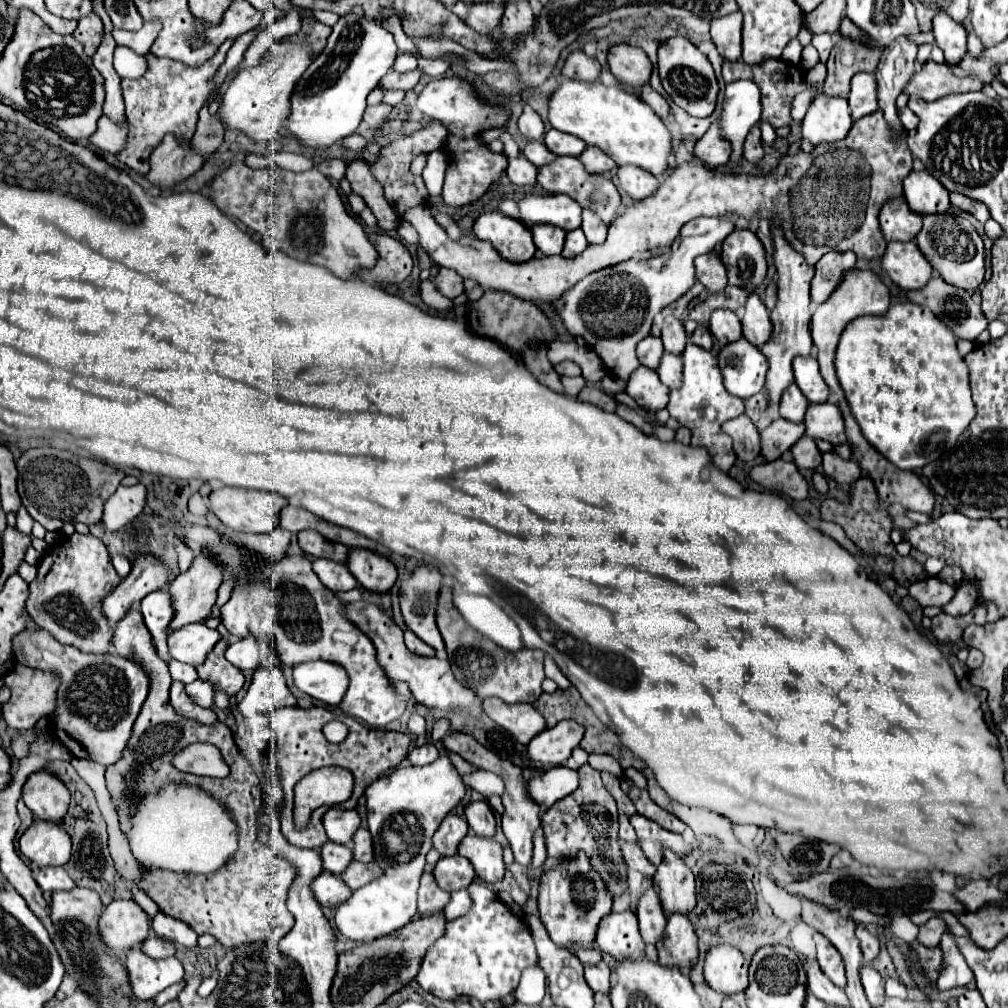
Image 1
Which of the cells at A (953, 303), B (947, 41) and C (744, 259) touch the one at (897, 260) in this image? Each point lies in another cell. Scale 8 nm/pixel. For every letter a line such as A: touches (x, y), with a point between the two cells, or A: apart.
A: touches (922, 286)
B: apart
C: apart

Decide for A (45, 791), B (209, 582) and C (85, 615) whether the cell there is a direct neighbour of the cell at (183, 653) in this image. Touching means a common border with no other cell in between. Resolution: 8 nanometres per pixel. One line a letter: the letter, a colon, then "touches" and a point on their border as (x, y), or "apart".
A: apart
B: touches (185, 625)
C: apart

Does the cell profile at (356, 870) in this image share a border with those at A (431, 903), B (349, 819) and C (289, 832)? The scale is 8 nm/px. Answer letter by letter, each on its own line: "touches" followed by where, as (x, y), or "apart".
A: apart
B: apart
C: apart

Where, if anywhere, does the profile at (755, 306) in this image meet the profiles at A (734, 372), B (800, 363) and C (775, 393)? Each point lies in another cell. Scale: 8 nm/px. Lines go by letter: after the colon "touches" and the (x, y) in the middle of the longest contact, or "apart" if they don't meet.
A: touches (751, 341)
B: apart
C: touches (771, 329)

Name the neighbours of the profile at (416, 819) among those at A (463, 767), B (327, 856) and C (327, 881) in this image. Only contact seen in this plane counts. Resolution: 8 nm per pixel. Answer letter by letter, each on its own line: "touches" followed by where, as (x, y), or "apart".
A: touches (452, 764)
B: apart
C: touches (344, 900)

